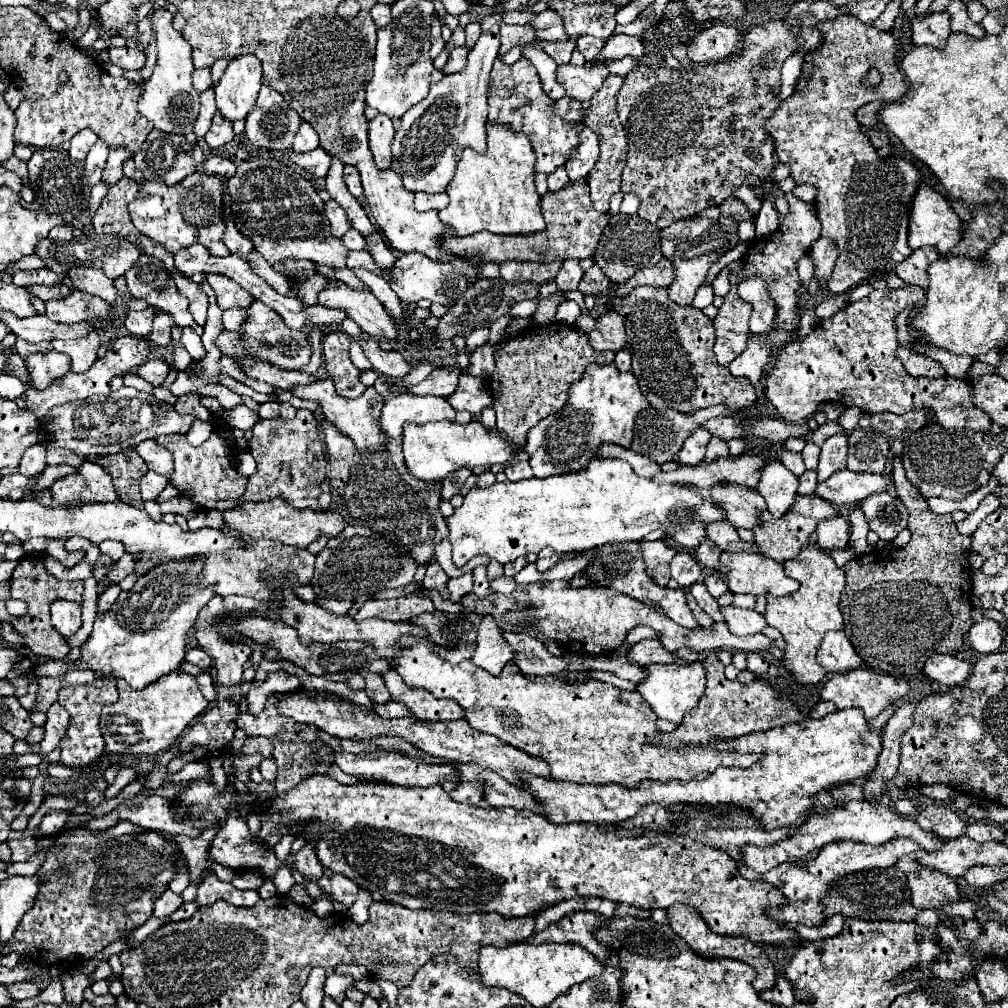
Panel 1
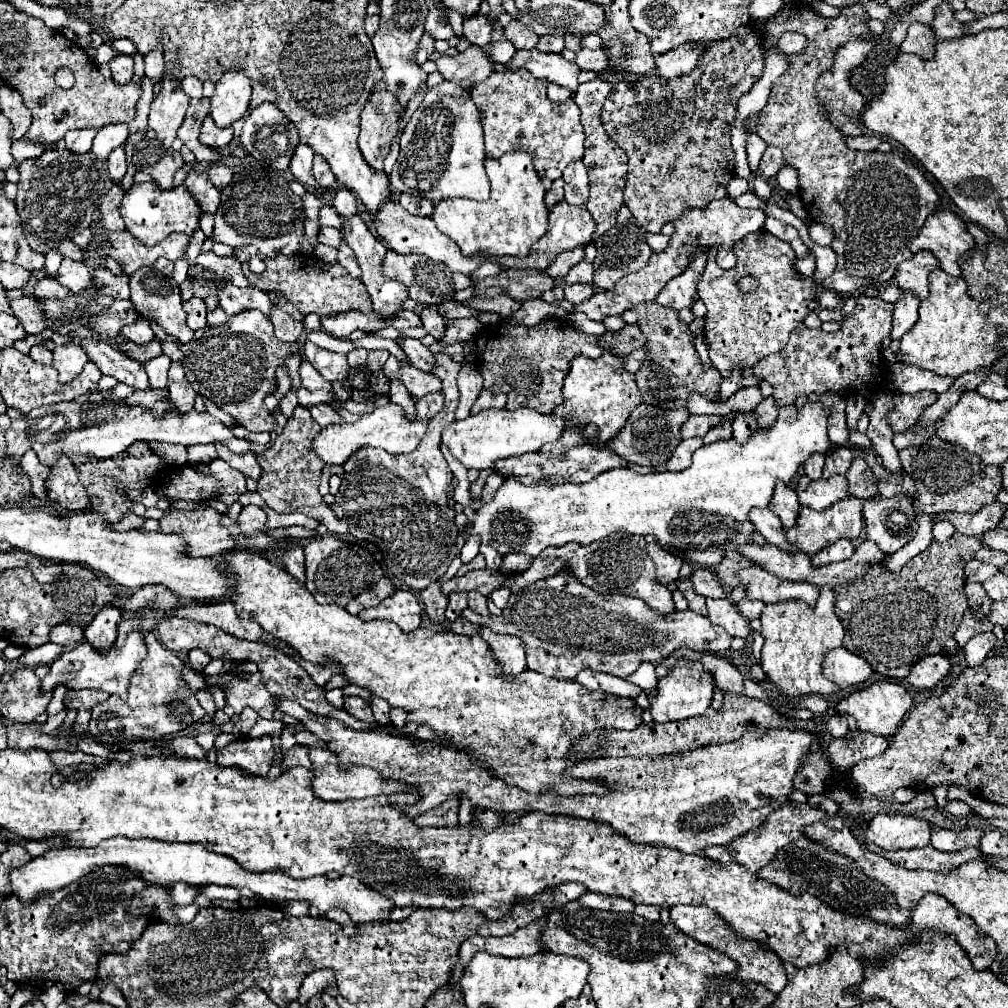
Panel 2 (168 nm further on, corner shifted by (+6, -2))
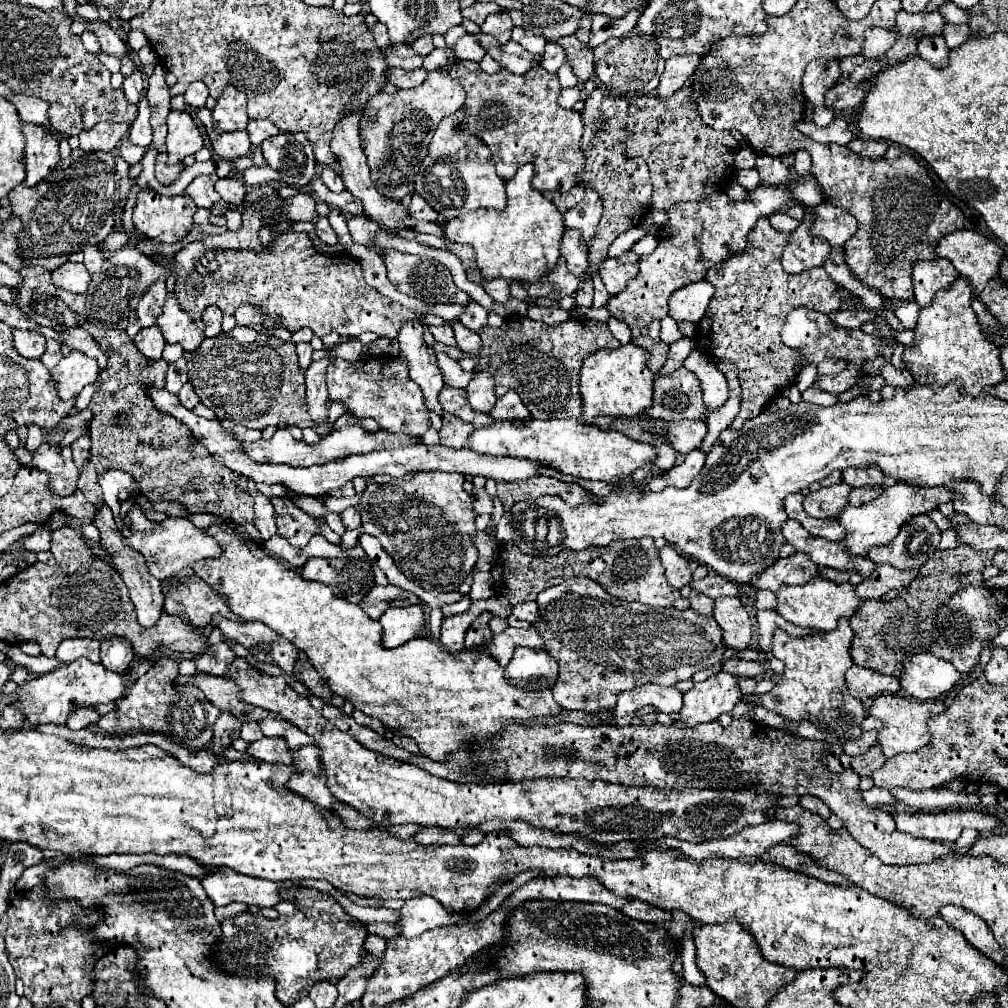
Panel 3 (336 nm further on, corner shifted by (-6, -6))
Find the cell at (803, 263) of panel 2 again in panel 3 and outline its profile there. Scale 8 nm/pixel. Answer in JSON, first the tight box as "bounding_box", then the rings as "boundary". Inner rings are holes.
{"bounding_box":[782,205,832,273],"boundary":[[[806,205],[802,207],[804,207],[804,219],[792,233],[792,239],[782,257],[782,267],[786,273],[802,273],[814,267],[822,267],[822,263],[830,257],[832,251],[830,243],[810,235],[810,223],[814,221],[814,215],[808,211],[810,207]]]}

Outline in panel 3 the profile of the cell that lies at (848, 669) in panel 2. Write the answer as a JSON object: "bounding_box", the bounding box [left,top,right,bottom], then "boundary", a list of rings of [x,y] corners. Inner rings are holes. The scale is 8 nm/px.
{"bounding_box":[846,665,900,701],"boundary":[[[852,665],[846,671],[846,685],[850,695],[862,701],[866,701],[868,697],[900,691],[900,683],[896,681],[896,677],[882,675],[878,671],[866,671],[866,667],[858,667],[858,665]]]}

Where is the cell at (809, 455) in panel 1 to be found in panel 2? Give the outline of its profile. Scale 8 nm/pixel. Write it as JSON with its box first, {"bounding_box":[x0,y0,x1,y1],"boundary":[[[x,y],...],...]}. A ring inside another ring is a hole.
{"bounding_box":[804,455,824,481],"boundary":[[[814,455],[814,459],[810,459],[810,463],[806,463],[804,473],[806,473],[812,481],[816,481],[816,479],[822,477],[822,467],[824,467],[822,455]]]}

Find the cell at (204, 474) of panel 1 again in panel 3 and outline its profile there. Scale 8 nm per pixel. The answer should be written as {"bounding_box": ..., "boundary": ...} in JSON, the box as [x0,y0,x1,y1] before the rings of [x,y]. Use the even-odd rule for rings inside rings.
{"bounding_box":[178,383,200,409],"boundary":[[[186,383],[186,385],[180,389],[178,399],[180,399],[180,403],[182,403],[186,409],[194,409],[194,407],[200,403],[200,399],[198,395],[194,393],[194,389],[192,389],[190,383]]]}

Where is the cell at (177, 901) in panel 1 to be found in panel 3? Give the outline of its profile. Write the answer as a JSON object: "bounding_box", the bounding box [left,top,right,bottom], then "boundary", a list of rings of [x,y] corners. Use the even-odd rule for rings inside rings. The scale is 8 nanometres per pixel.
{"bounding_box":[202,867,294,907],"boundary":[[[222,867],[216,873],[202,877],[202,887],[206,889],[206,893],[210,895],[210,901],[216,907],[222,907],[228,903],[274,907],[276,903],[280,903],[278,889],[284,885],[290,887],[292,883],[294,881],[274,883],[266,879],[254,879],[248,875],[238,875],[228,867]]]}

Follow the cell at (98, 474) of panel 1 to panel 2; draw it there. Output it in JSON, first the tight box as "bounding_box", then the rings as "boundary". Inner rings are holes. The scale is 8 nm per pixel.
{"bounding_box":[46,457,90,511],"boundary":[[[62,457],[50,469],[50,475],[46,479],[46,489],[48,489],[48,497],[68,511],[90,509],[90,499],[86,495],[86,489],[78,481],[76,471],[68,457]]]}

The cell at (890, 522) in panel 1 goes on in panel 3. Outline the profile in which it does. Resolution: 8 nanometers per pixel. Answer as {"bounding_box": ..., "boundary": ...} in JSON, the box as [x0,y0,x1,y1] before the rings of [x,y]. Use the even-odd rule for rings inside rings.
{"bounding_box":[868,515,940,569],"boundary":[[[918,515],[918,519],[910,519],[902,531],[894,537],[894,543],[872,547],[868,557],[874,563],[888,563],[896,569],[918,569],[940,543],[940,531],[936,523],[930,521],[928,515]]]}

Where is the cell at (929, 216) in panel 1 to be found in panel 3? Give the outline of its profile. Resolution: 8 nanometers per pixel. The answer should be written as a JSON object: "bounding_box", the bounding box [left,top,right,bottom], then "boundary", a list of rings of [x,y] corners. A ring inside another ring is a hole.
{"bounding_box":[936,229,1004,293],"boundary":[[[962,229],[950,235],[944,235],[936,247],[938,257],[946,257],[958,269],[962,277],[966,277],[974,293],[980,293],[984,285],[998,275],[998,263],[1004,255],[1004,249],[984,235]]]}

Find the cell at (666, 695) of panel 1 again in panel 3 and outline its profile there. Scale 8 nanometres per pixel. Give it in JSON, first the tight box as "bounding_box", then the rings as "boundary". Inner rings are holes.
{"bounding_box":[680,671,742,727],"boundary":[[[720,671],[706,681],[694,683],[694,687],[684,693],[680,721],[686,727],[716,721],[722,713],[732,711],[740,699],[742,693],[736,685],[736,677]]]}

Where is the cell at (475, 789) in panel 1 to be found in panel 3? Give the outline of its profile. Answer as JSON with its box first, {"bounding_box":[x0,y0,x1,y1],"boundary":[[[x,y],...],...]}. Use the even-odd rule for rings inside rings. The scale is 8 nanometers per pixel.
{"bounding_box":[414,827,462,845],"boundary":[[[422,827],[422,831],[418,831],[418,835],[414,837],[420,845],[460,845],[462,839],[458,839],[458,835],[452,835],[448,829],[438,829],[438,827]]]}

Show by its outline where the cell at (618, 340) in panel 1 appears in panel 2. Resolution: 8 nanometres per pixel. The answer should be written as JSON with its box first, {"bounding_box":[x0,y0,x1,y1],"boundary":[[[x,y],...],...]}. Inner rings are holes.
{"bounding_box":[600,325,646,357],"boundary":[[[626,325],[618,333],[606,333],[600,339],[600,347],[606,351],[614,351],[620,357],[628,357],[634,349],[640,349],[646,345],[646,337],[640,331],[638,325]]]}

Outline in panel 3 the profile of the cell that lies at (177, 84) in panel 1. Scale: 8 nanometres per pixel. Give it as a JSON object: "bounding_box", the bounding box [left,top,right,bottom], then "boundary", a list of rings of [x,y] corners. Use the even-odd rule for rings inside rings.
{"bounding_box":[168,111,204,165],"boundary":[[[170,111],[168,115],[168,163],[176,165],[186,155],[200,151],[204,145],[202,133],[188,111]]]}

